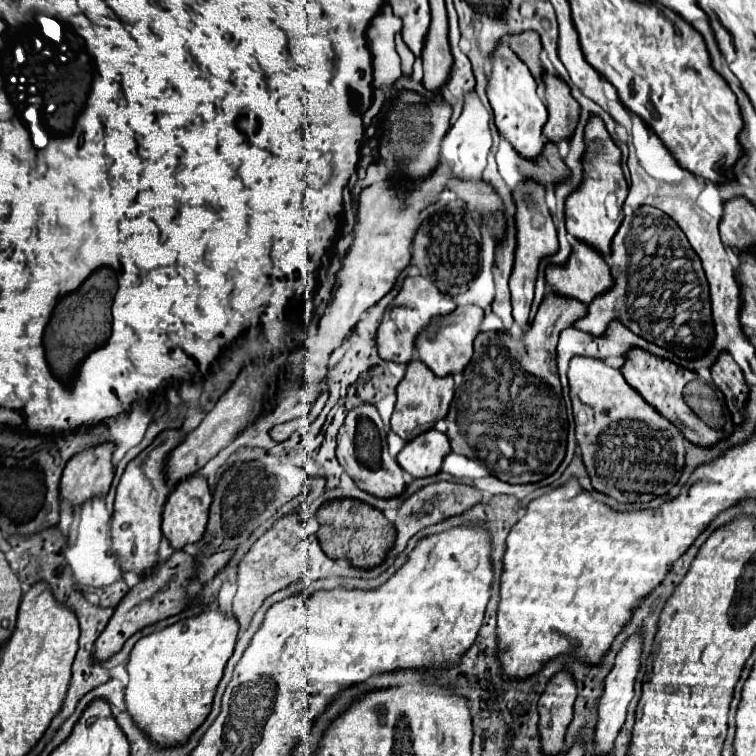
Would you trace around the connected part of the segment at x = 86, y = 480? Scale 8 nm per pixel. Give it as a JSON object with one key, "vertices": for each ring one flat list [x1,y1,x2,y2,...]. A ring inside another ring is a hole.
{"vertices":[[101,444,73,456,61,478,61,498,79,508,91,498,105,496,113,482,113,450,113,444]]}

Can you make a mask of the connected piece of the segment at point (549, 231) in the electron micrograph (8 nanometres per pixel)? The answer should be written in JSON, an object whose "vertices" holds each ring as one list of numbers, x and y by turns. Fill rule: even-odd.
{"vertices":[[525,182,519,190,513,192,513,196,515,196,515,204,519,212,517,212,517,252,515,252,515,266,509,280,509,288,511,288,513,318,525,330,529,324,529,308,533,302,533,288,537,280,539,262,547,256,557,254,559,242,557,242,557,230,553,226,551,214,545,206,545,188,533,182]]}

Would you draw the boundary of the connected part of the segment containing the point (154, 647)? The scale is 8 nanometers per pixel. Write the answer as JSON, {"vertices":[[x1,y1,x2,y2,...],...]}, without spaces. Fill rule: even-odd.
{"vertices":[[217,608,205,610,197,618,181,620,173,626,167,626,163,630,157,630,149,636,143,636,135,648,131,650,127,672,129,682,125,686,125,704,127,712,137,728,143,728,145,736,157,744,159,748,173,748,179,744,185,744,189,736,199,728,199,724,205,722,207,714,211,712,213,694,223,678,223,670,227,660,233,654,235,638,237,638,237,620,223,616]]}

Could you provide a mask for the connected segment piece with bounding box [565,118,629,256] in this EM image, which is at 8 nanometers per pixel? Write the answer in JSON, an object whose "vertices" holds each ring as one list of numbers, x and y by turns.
{"vertices":[[591,118,591,122,587,124,585,142,589,146,589,150,587,150,587,154,583,158,585,180,583,180,583,186,567,198,565,224,567,224,567,232,575,240,591,246,601,256,607,256,611,252,611,240,613,240,615,232,619,230,623,216,619,216,617,220,611,220,607,216,605,200,607,200,609,194,615,194,617,202,623,204,625,198,627,198,629,186,627,186,625,176,623,176,623,170,621,170,621,150,615,146,615,142,611,140,609,132,605,130,605,126,603,126,603,122,599,118]]}

